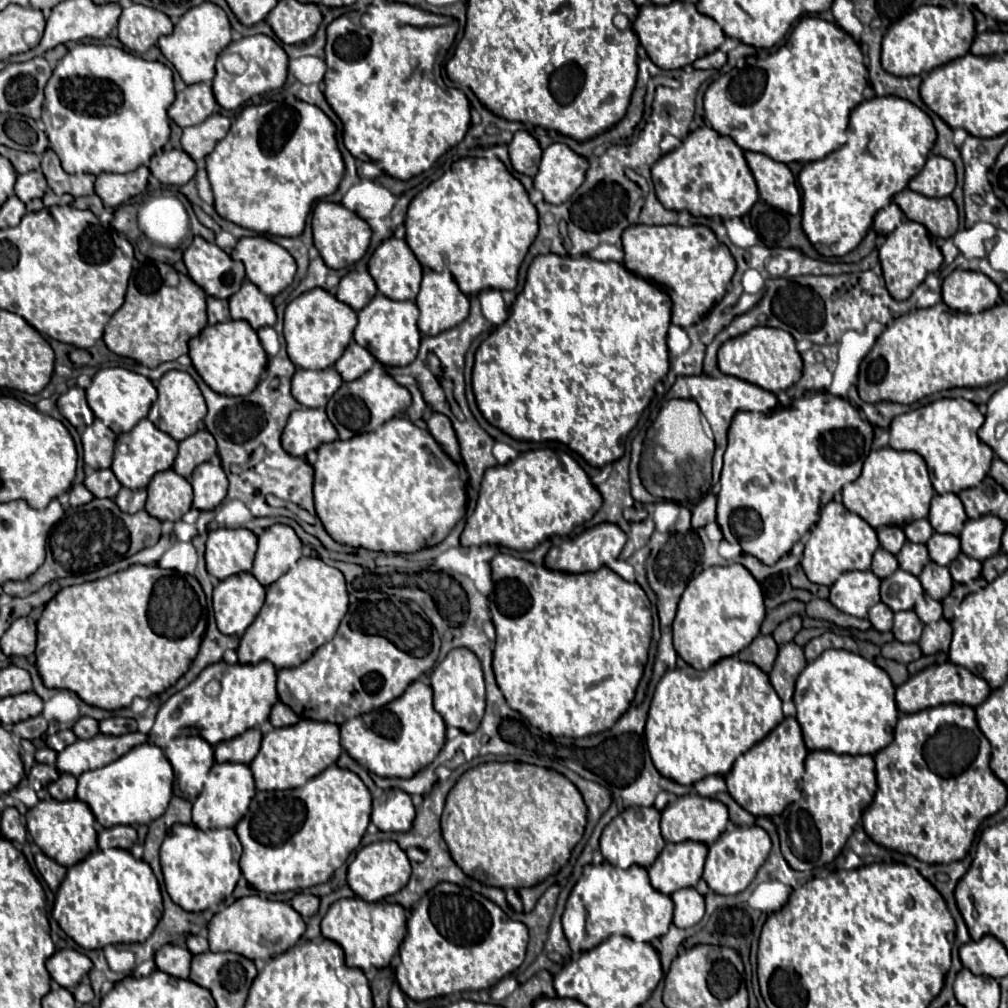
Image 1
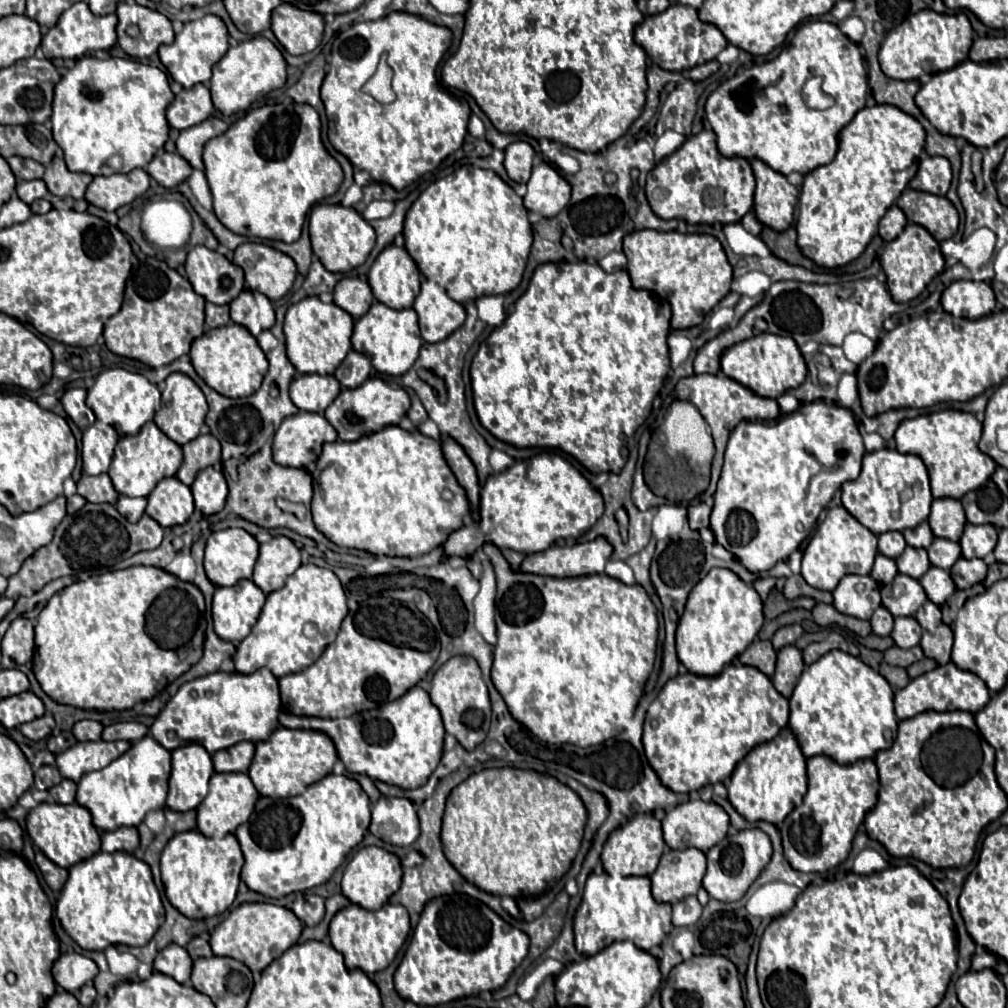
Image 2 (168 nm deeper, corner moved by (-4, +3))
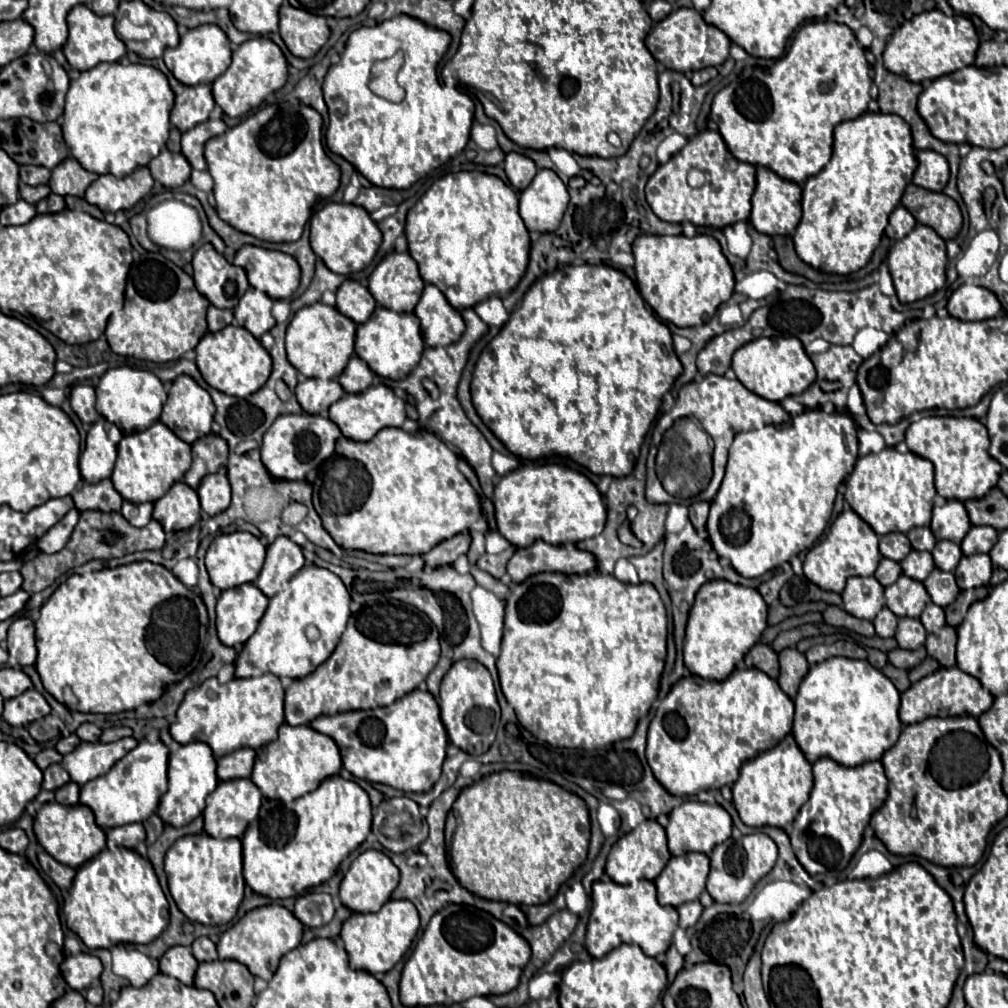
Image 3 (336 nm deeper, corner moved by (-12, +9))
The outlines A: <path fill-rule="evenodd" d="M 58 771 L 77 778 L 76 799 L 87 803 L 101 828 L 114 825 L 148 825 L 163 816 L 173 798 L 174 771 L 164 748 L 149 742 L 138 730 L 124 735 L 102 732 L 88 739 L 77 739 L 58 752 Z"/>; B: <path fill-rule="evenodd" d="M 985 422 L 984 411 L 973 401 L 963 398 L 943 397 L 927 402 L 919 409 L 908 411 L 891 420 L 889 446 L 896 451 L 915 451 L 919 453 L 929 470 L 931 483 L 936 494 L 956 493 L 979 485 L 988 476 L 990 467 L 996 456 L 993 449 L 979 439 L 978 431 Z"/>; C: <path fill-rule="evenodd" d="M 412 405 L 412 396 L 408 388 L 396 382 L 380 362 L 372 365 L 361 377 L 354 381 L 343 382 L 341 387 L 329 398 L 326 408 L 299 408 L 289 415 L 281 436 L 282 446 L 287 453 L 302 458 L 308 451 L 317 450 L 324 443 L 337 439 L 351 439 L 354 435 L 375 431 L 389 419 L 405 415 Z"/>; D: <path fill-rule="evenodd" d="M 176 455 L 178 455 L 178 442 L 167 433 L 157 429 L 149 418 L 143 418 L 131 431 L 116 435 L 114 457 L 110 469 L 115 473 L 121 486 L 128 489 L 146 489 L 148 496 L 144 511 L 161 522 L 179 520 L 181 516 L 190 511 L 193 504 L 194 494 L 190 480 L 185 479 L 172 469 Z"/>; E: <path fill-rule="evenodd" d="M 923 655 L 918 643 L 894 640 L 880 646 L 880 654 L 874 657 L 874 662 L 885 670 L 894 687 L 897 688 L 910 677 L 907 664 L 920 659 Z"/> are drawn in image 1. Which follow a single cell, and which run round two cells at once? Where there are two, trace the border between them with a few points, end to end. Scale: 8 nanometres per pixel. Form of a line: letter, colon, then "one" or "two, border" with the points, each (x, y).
A: two, border (148, 741), (137, 744), (107, 764), (85, 770), (78, 778)
B: one
C: two, border (326, 408), (326, 415), (339, 438)
D: two, border (171, 468), (159, 470), (148, 481), (146, 488)
E: two, border (879, 654), (903, 662), (906, 665)

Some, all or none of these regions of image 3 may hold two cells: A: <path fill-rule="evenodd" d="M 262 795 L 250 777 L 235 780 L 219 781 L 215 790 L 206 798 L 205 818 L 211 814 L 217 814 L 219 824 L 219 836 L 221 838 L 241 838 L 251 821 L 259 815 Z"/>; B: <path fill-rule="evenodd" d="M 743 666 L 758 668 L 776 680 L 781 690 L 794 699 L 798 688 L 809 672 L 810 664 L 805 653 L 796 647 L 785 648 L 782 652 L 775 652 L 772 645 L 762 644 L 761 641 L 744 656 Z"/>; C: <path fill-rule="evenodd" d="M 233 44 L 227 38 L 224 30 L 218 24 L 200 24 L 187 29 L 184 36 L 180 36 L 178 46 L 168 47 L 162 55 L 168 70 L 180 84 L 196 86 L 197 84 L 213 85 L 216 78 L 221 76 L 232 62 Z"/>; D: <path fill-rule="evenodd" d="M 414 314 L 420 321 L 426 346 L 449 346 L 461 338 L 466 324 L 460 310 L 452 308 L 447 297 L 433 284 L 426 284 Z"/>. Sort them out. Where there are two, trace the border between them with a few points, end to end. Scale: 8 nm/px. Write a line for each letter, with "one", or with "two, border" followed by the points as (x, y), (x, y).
A: one
B: two, border (778, 652), (779, 672), (776, 679)
C: one
D: one

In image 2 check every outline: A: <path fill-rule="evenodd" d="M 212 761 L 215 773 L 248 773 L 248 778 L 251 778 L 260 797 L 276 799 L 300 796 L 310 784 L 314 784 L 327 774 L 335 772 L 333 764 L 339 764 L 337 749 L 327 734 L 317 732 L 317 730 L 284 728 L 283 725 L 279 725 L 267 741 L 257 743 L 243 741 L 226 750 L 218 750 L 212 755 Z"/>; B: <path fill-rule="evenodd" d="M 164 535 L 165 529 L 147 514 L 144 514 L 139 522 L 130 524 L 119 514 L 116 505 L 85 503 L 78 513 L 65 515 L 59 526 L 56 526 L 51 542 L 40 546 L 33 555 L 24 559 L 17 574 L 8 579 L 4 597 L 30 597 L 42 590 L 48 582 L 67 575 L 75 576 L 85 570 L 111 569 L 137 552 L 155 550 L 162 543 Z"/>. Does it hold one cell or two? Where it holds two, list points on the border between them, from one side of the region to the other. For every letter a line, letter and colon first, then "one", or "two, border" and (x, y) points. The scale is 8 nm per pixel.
A: two, border (255, 743), (254, 753), (247, 766), (248, 772)
B: one

